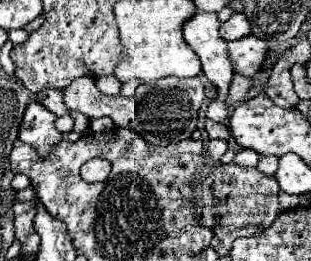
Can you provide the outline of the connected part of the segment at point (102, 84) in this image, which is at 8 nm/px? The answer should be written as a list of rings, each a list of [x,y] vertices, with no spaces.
[[[115,75],[97,79],[97,89],[105,95],[119,95],[121,93],[121,81]]]

